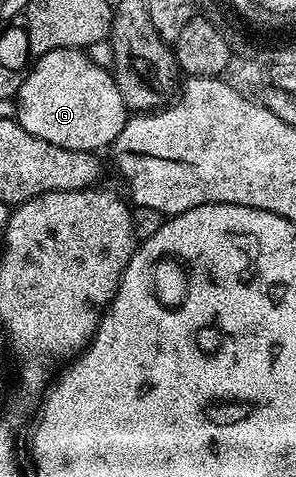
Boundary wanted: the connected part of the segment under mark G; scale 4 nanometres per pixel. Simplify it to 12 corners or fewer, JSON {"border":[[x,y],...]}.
{"border":[[82,49],[34,59],[17,120],[70,150],[102,151],[129,109]]}

